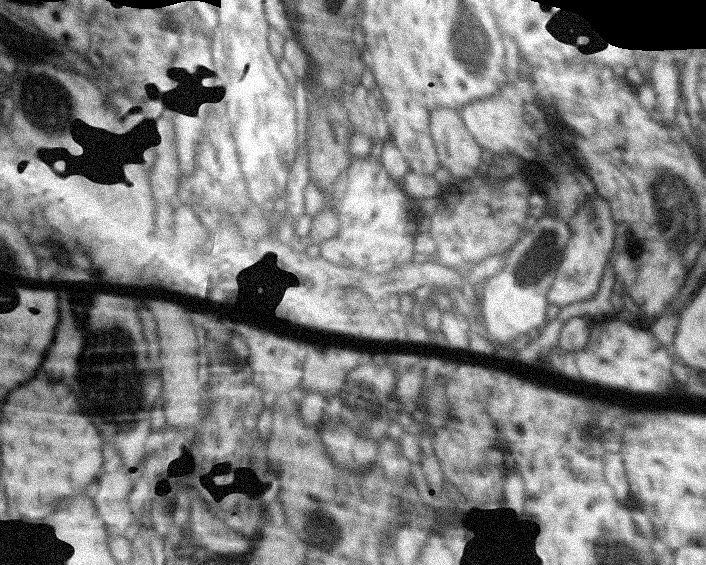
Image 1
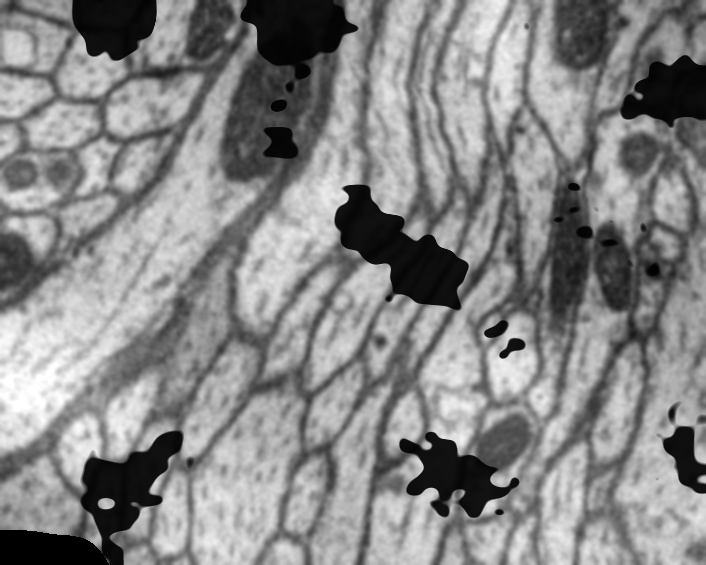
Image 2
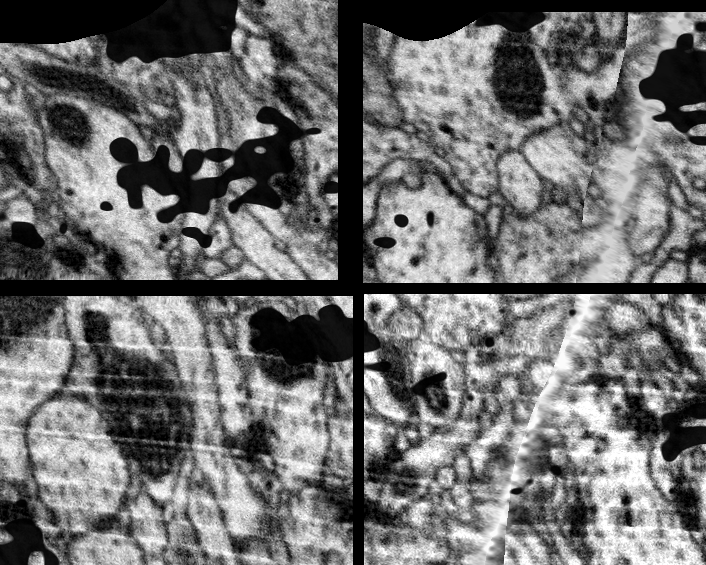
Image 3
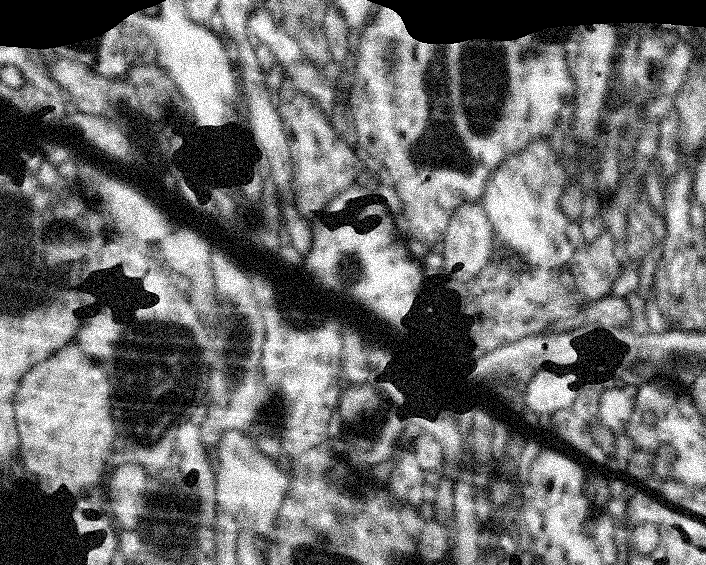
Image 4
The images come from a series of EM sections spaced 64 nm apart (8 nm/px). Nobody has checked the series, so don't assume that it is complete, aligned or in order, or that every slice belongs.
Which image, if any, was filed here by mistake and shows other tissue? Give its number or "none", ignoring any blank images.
2

